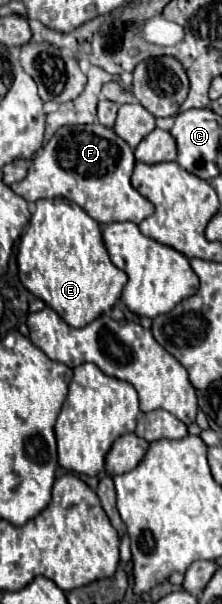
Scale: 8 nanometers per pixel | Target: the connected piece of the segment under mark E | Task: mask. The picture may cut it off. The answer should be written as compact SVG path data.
M40 199L18 247L20 283L46 301L68 325L84 327L110 311L126 285L126 273L116 269L102 243L100 225L76 203Z

